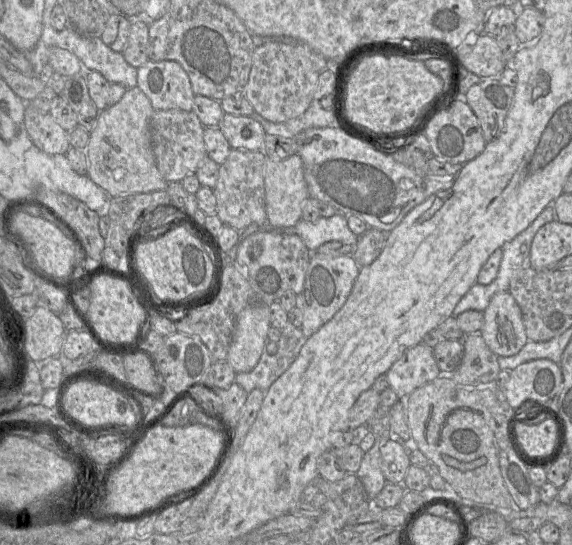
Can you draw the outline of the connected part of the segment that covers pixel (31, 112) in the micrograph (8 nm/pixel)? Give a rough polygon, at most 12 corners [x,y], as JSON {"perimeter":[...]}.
{"perimeter":[[26,104],[24,124],[33,144],[66,154],[69,132],[48,113]]}

